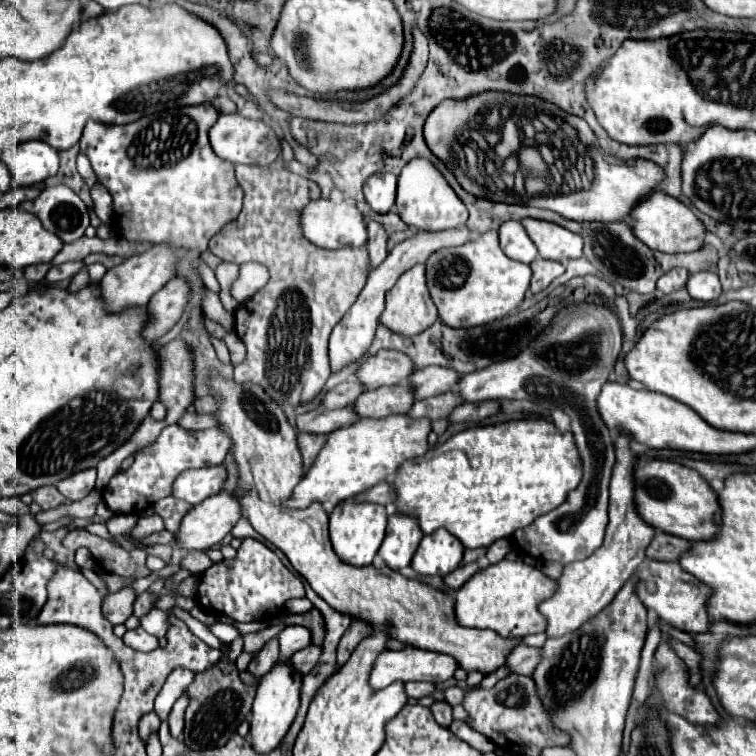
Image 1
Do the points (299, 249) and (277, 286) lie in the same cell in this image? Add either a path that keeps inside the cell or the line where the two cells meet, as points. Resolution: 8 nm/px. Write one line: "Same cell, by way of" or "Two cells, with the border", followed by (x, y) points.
Same cell, by way of (292, 276)

